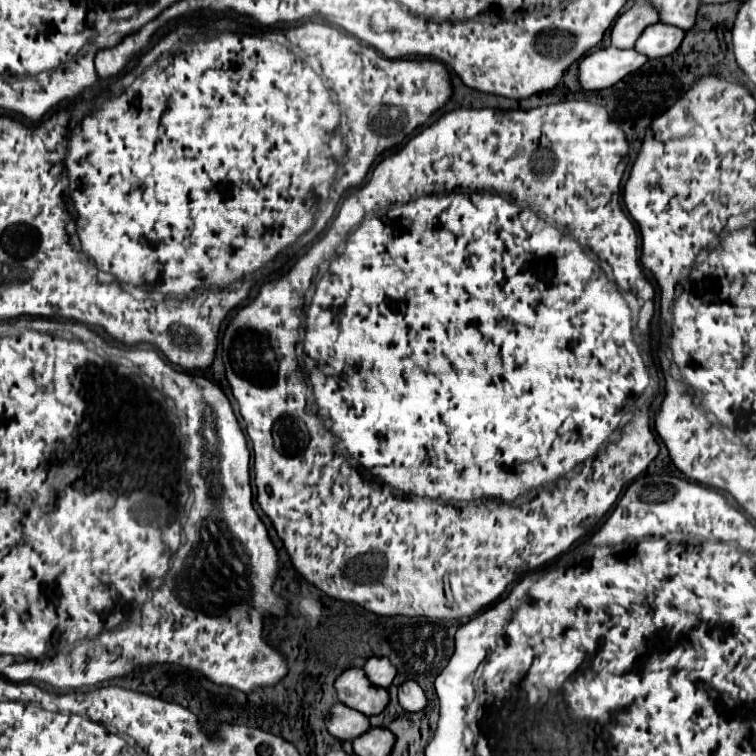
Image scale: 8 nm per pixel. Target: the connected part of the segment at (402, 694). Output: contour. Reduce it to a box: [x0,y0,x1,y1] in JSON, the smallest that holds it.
[398,680,428,712]

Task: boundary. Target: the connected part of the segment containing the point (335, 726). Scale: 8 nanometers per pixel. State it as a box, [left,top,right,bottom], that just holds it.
[328,704,370,740]

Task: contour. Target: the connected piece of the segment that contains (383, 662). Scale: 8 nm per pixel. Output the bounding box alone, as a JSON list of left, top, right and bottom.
[364,656,396,688]

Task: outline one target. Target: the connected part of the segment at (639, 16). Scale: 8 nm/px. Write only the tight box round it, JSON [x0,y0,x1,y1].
[612,2,660,48]

